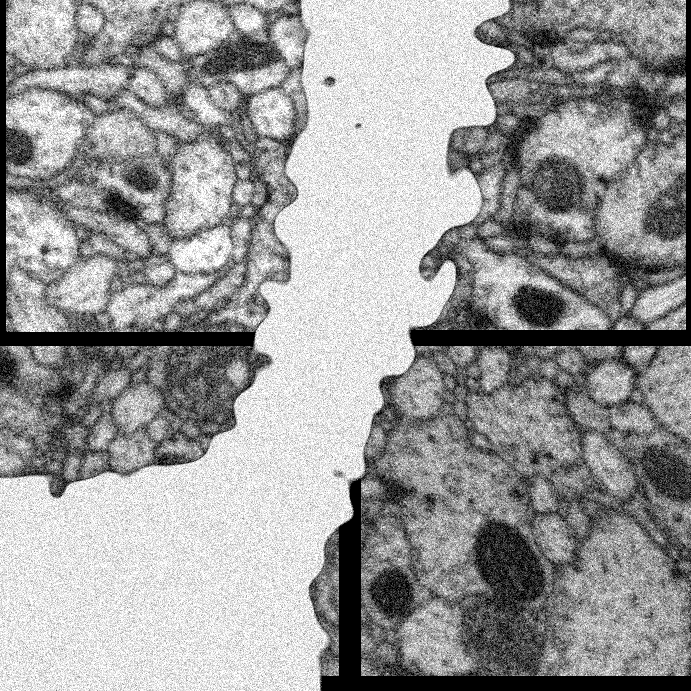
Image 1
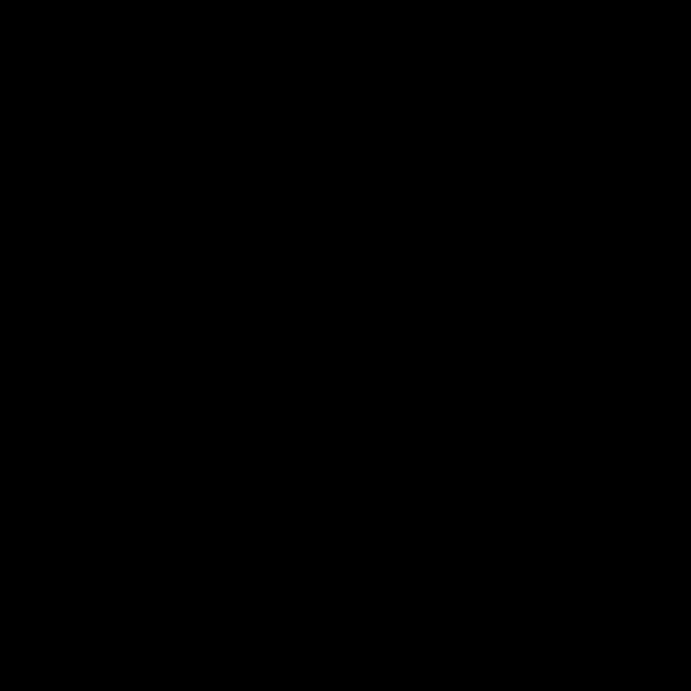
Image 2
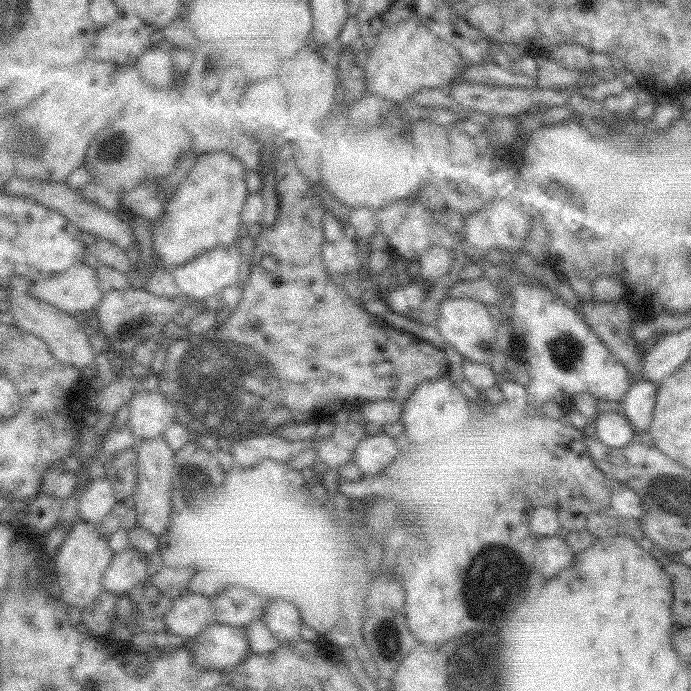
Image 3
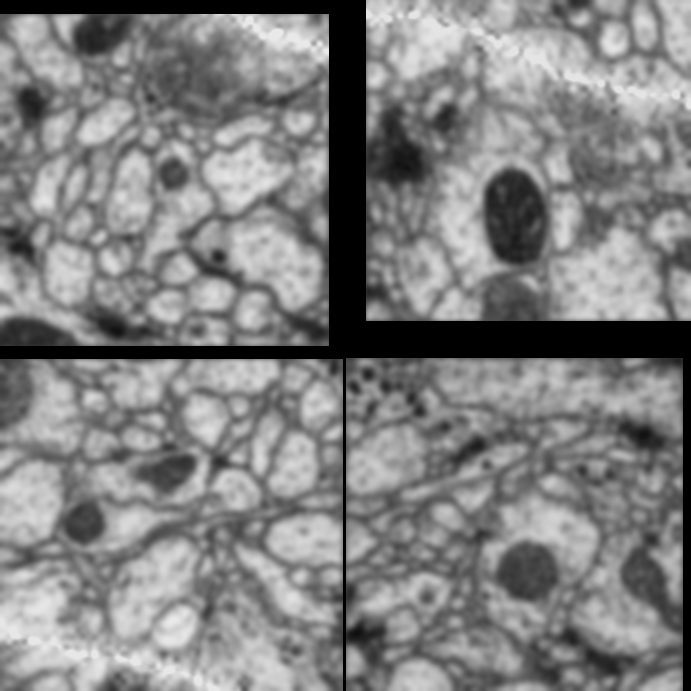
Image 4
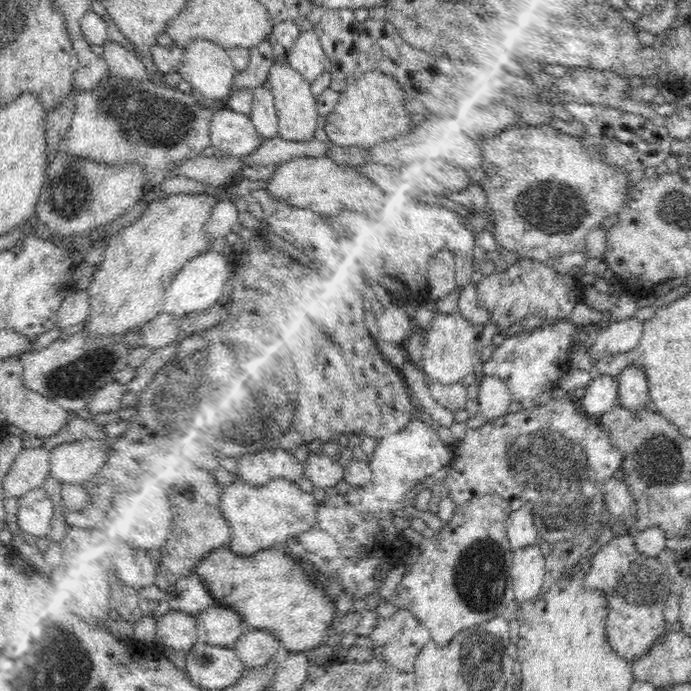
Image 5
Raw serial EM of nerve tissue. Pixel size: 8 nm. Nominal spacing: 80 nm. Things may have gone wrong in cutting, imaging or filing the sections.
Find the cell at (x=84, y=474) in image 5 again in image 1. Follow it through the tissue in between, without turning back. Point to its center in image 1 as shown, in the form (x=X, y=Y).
(x=134, y=409)

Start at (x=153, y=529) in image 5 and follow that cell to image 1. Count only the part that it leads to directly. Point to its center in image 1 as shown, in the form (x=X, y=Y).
(x=131, y=458)

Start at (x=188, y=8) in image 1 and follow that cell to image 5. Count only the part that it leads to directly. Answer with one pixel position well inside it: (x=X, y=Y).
(x=209, y=69)

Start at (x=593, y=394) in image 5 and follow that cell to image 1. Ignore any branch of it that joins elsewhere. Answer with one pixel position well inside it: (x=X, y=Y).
(x=609, y=382)

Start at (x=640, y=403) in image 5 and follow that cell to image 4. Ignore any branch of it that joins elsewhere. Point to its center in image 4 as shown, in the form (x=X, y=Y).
(x=645, y=23)

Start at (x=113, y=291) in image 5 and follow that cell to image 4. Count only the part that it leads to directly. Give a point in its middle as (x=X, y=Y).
(x=141, y=590)

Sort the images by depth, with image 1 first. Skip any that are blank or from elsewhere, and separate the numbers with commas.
1, 3, 4, 5

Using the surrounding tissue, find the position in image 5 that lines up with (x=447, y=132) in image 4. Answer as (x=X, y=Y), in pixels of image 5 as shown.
(x=427, y=519)

